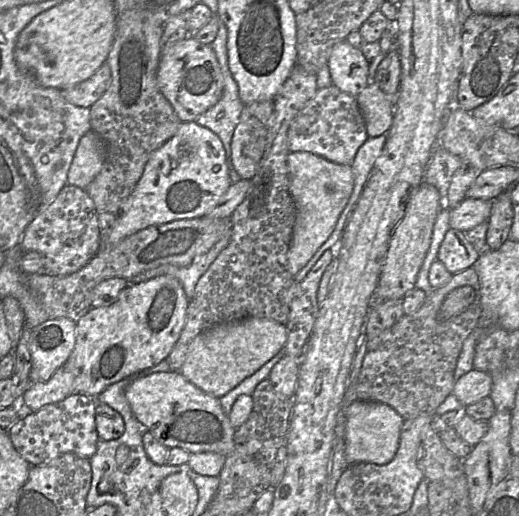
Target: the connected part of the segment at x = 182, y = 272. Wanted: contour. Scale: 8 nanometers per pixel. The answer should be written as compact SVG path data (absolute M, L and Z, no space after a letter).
M229 222L227 231L222 238L207 253L195 258L189 266L176 267L170 264L161 265L156 268L146 270L127 280L127 286L144 282L157 276L167 275L174 277L180 282L186 297L190 300L193 296L198 280L207 271L219 253L227 247L230 237L231 228Z

